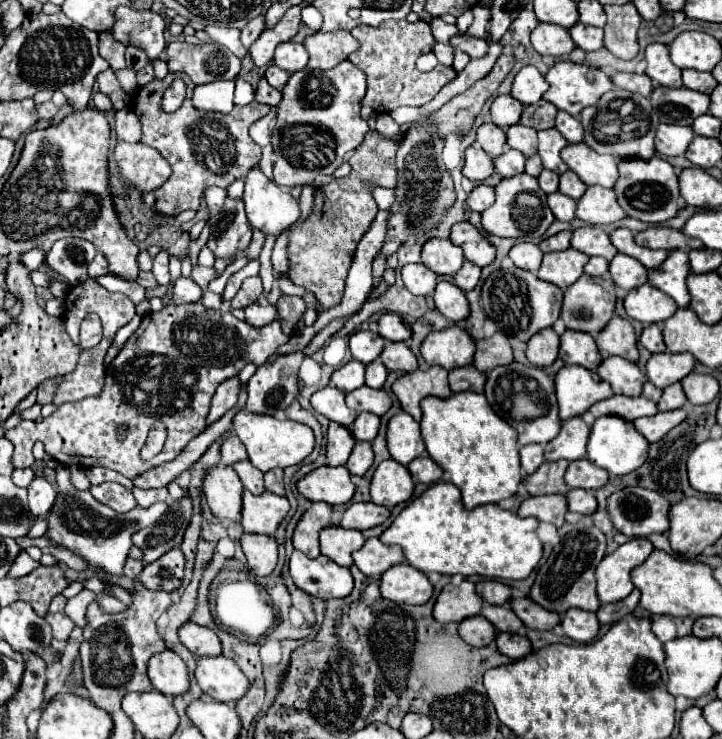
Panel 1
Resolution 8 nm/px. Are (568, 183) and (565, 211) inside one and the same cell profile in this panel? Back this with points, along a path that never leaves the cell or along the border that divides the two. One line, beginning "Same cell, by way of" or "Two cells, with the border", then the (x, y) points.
Two cells, with the border (558, 191), (561, 192), (561, 194), (565, 194), (565, 196), (570, 196), (571, 198), (573, 198), (573, 200), (577, 201)

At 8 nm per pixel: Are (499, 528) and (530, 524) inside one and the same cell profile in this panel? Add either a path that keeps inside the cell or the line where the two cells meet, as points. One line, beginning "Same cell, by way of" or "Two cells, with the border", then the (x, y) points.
Same cell, by way of (515, 525)

